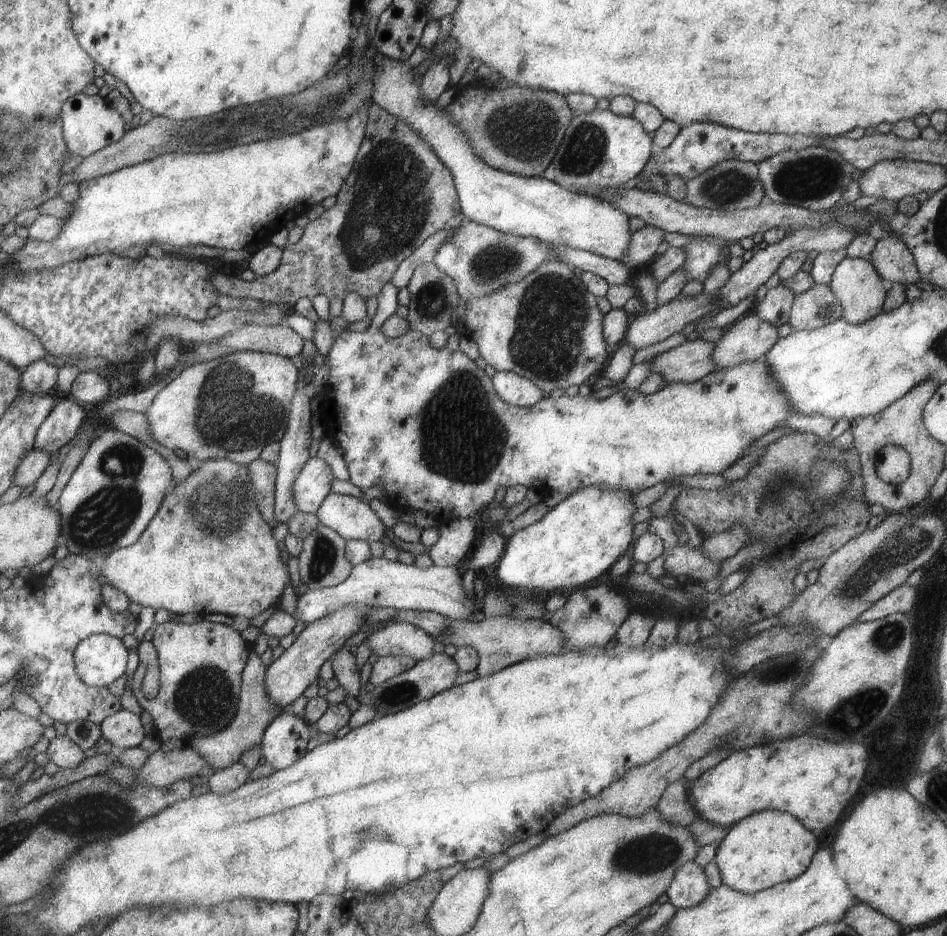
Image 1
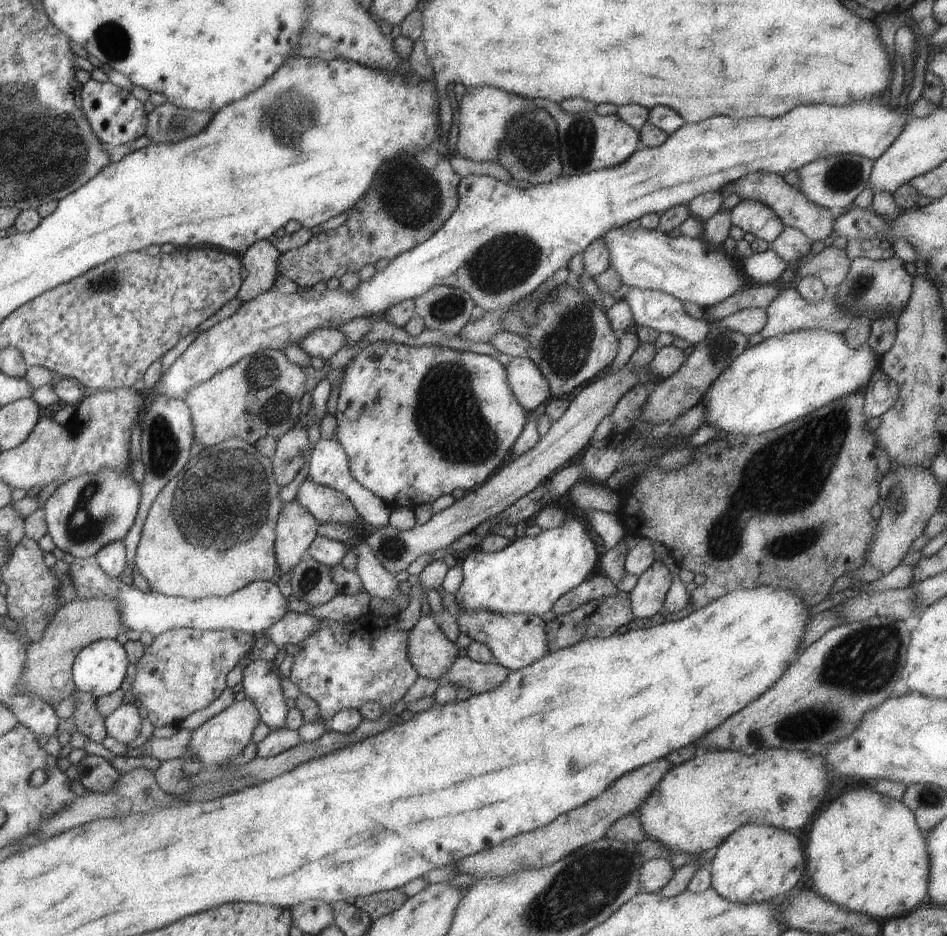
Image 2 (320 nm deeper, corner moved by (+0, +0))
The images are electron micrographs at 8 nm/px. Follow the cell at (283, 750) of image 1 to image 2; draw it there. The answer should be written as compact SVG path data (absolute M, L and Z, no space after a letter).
M257 658L249 662L243 668L241 684L245 697L253 702L260 720L269 730L284 728L284 718L289 708L281 693L280 678L271 670L270 661Z

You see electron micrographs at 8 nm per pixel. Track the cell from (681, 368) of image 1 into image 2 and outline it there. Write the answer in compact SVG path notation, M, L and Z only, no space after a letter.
M623 365L612 374L603 375L595 382L578 388L573 400L569 401L567 410L550 424L547 432L539 437L532 448L506 460L484 483L465 491L459 500L454 500L449 507L433 513L427 522L406 531L397 530L388 524L378 530L368 531L365 540L370 544L375 558L385 570L396 574L405 570L420 554L431 554L445 548L462 534L471 532L480 523L487 521L489 517L499 515L504 508L513 504L514 500L521 498L557 469L576 459L591 442L590 438L599 421L613 412L619 398L628 388L635 383L646 383L647 376L644 367L632 371L628 365Z

